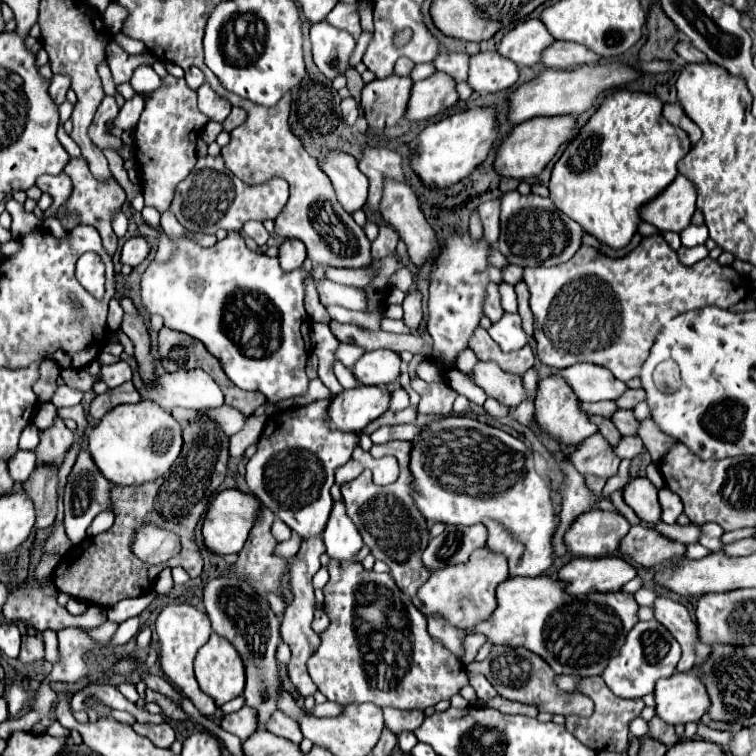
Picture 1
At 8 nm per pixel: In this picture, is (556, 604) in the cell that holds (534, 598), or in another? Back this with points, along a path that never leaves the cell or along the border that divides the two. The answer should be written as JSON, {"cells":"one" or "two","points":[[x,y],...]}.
{"cells":"one","points":[[546,599]]}

